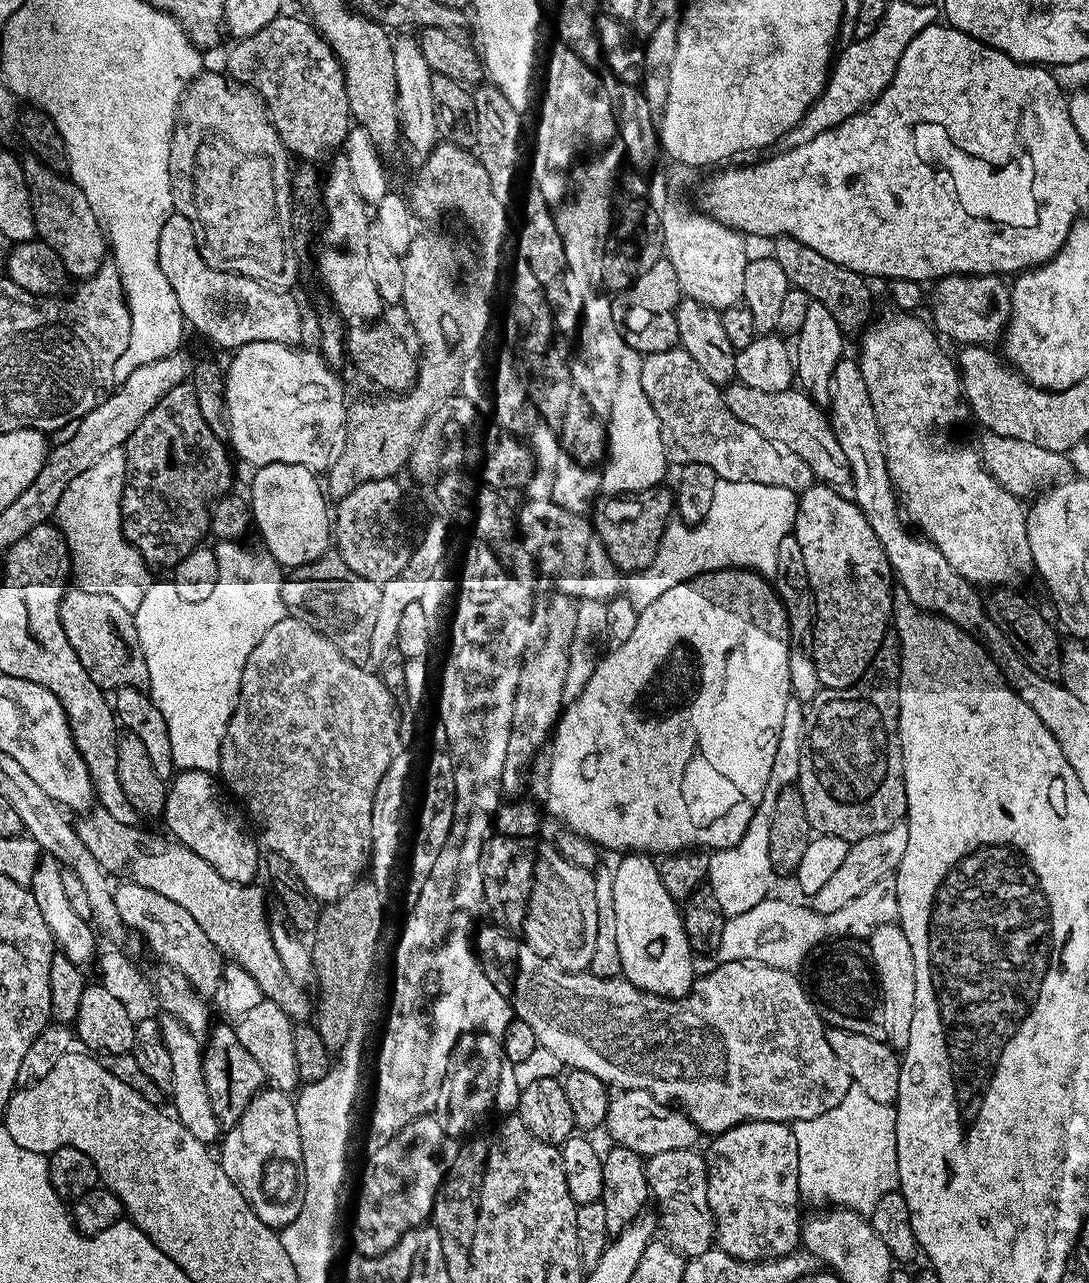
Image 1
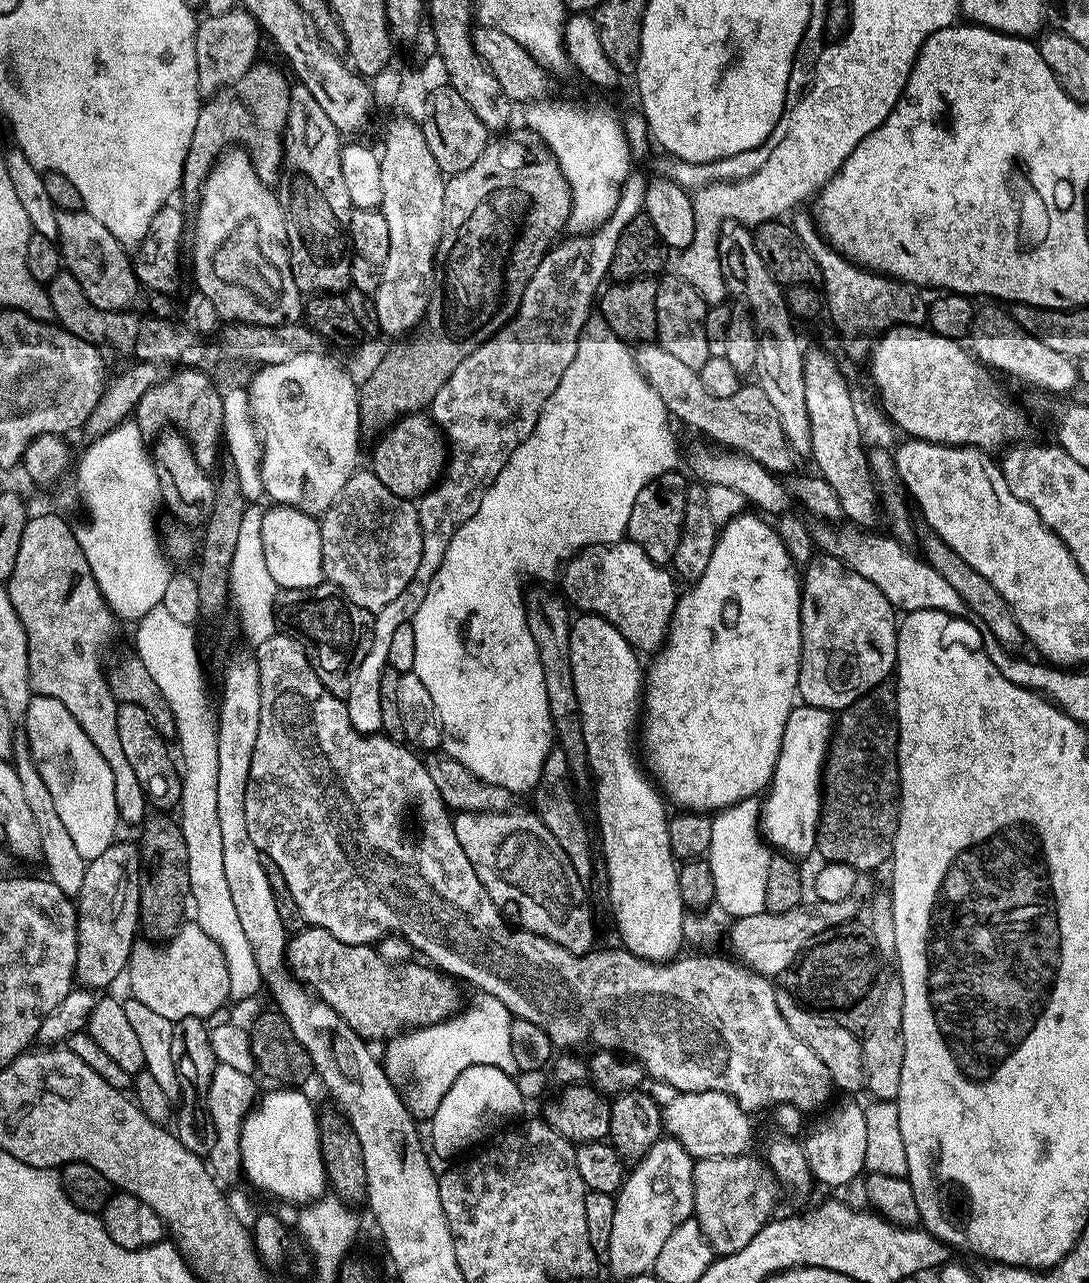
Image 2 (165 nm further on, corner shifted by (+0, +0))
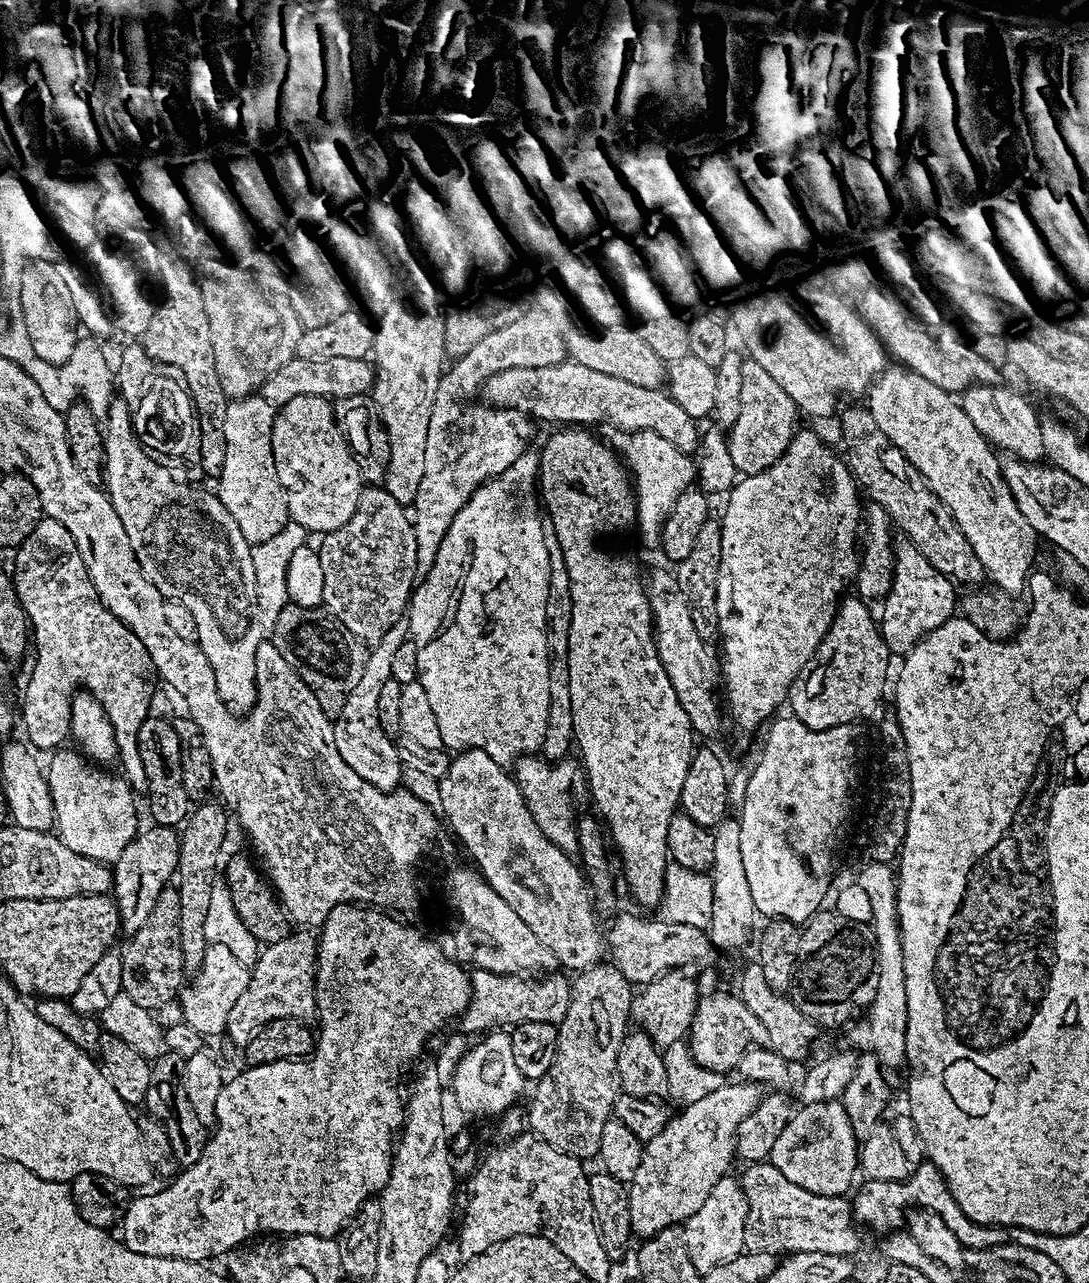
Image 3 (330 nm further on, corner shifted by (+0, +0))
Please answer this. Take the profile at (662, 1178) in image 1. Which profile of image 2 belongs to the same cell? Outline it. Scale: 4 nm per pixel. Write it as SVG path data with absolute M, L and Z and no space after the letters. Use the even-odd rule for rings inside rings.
M752 1154L696 1160L692 1166L692 1186L694 1188L694 1206L692 1207L694 1219L717 1257L738 1254L738 1250L742 1250L742 1246L746 1246L746 1242L750 1242L750 1238L754 1238L754 1234L758 1234L758 1230L762 1230L762 1226L773 1219L775 1212L772 1211L776 1208L778 1180L767 1163L760 1161L759 1164Z

